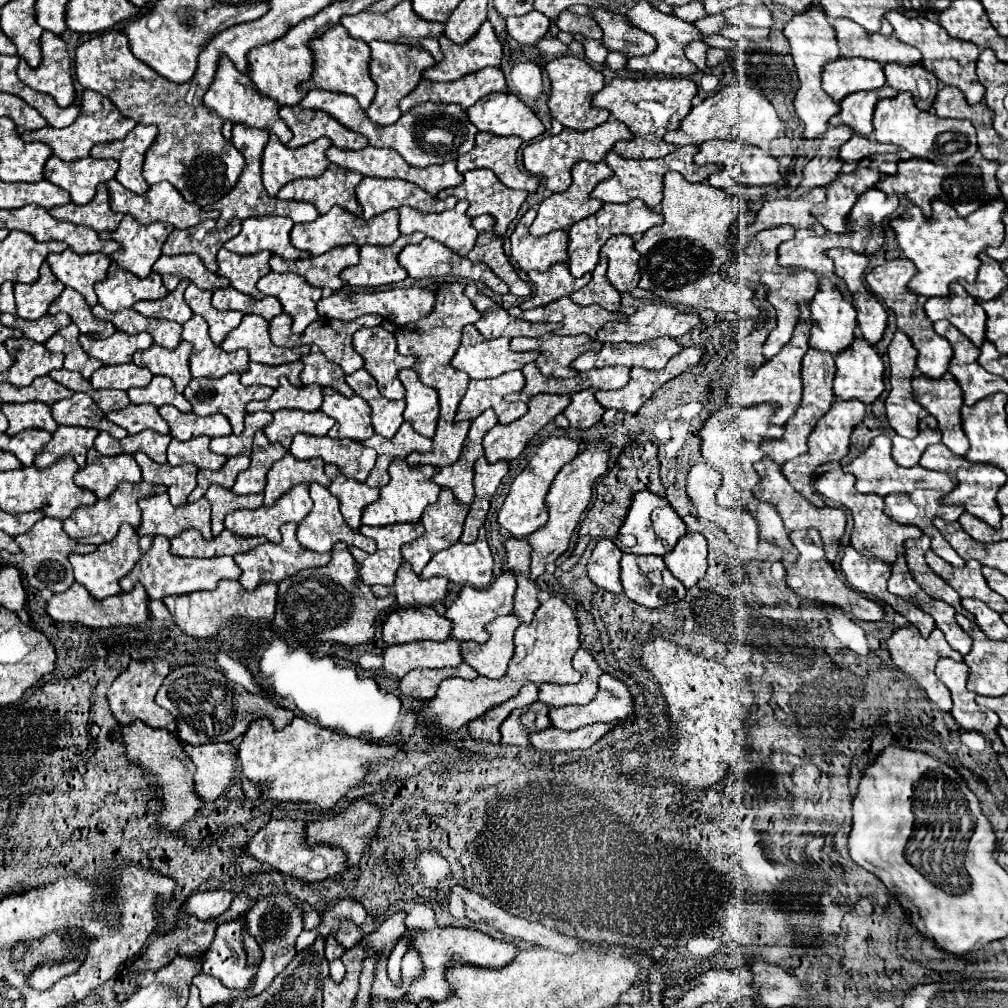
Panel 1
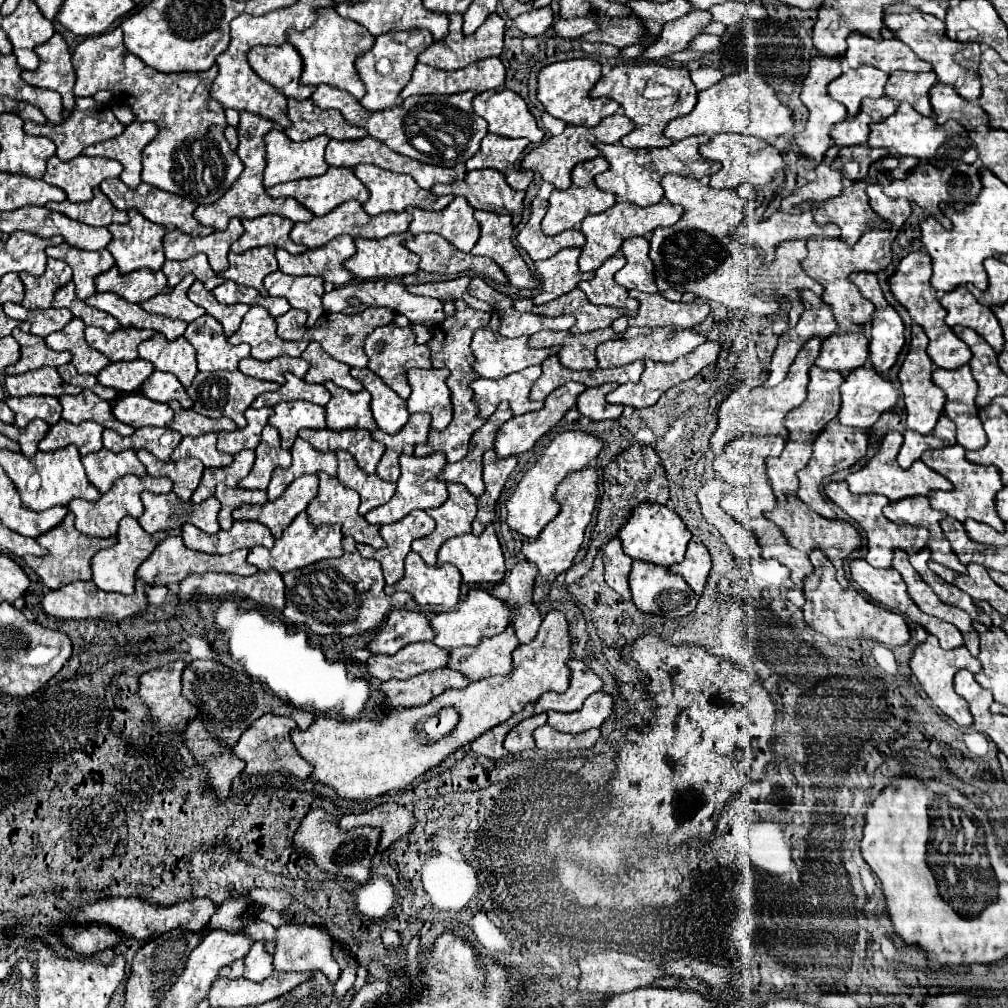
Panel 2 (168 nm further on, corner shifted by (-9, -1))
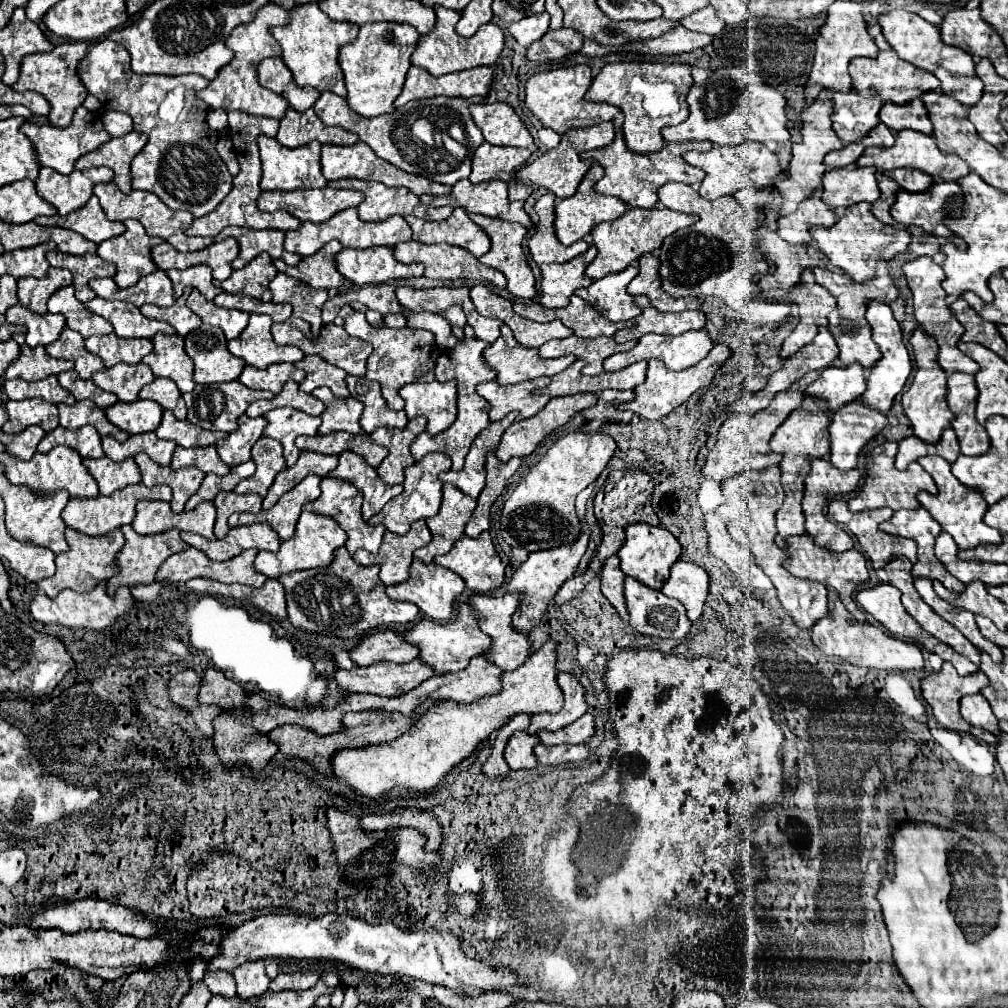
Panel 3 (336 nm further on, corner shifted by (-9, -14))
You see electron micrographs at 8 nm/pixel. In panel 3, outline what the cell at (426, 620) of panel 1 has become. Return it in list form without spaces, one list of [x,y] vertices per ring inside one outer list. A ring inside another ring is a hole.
[[[385,629],[365,637],[351,653],[351,659],[357,665],[373,665],[373,663],[409,663],[419,655],[419,649],[405,641],[403,635],[393,629]]]

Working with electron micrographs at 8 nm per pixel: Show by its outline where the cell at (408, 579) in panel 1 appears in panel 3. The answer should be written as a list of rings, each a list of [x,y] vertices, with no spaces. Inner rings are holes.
[[[413,559],[411,569],[409,569],[409,579],[405,583],[387,587],[387,597],[391,601],[415,603],[427,617],[435,621],[449,621],[453,617],[453,601],[463,593],[463,589],[465,589],[465,581],[457,573],[437,567],[435,563],[425,565],[419,559]]]

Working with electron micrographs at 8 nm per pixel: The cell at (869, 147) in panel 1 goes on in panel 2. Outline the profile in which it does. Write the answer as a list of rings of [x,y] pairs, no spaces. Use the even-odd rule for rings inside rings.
[[[847,146],[839,150],[839,156],[833,160],[833,168],[839,168],[841,174],[853,182],[867,178],[867,168],[883,158],[885,150],[873,150],[869,146]]]

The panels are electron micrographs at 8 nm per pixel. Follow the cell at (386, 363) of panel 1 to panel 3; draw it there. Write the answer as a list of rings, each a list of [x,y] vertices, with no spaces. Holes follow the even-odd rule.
[[[353,311],[345,319],[345,331],[353,337],[361,337],[373,345],[373,353],[367,359],[367,379],[373,379],[381,385],[381,393],[387,401],[387,405],[395,411],[403,409],[403,399],[399,397],[399,389],[407,383],[429,383],[435,379],[435,363],[431,361],[431,345],[435,345],[433,333],[423,329],[373,329],[365,315],[359,311]]]

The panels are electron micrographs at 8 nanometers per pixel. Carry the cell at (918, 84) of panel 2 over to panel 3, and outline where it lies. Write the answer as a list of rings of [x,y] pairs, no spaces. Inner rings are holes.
[[[911,99],[905,105],[895,105],[895,103],[885,103],[879,111],[879,119],[893,131],[901,129],[915,129],[925,135],[933,133],[933,125],[929,121],[929,115],[925,111],[925,105],[921,99]]]

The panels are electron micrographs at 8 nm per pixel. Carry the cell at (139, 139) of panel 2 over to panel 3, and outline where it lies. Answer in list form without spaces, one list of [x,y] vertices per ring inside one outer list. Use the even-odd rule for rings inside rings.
[[[131,131],[125,137],[113,137],[105,145],[101,145],[97,151],[83,155],[75,163],[75,169],[89,169],[89,167],[111,167],[115,171],[115,183],[117,187],[129,195],[131,193],[131,161],[133,157],[145,147],[147,137],[143,133]]]

